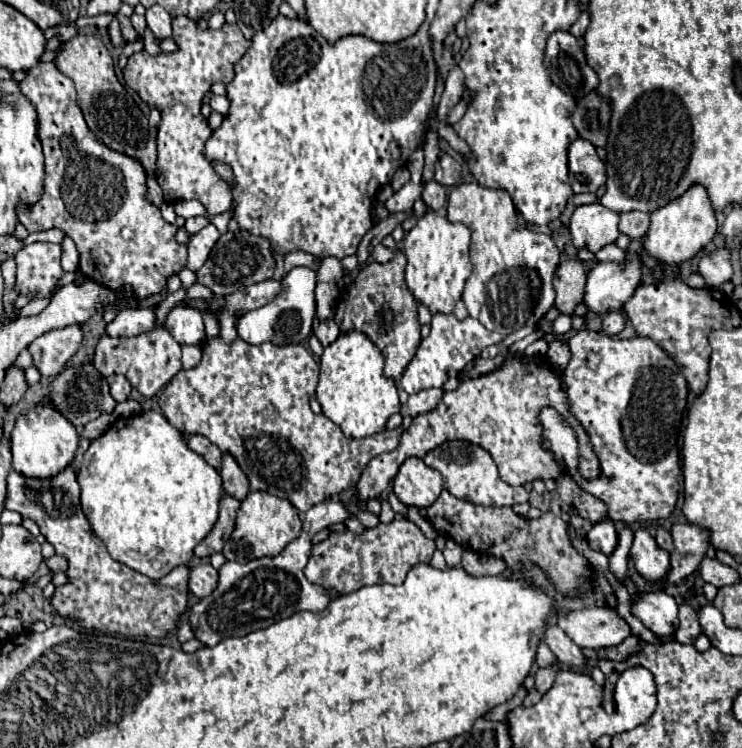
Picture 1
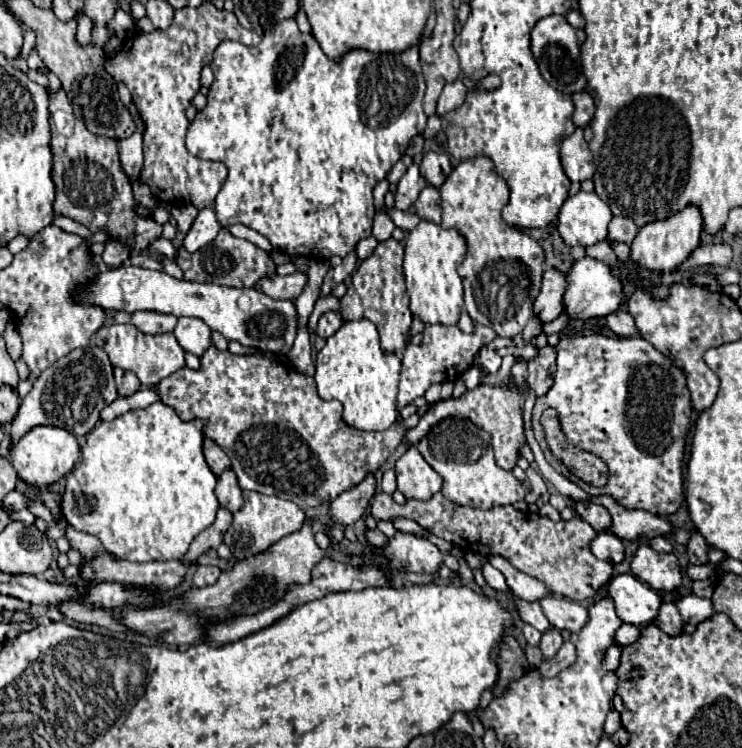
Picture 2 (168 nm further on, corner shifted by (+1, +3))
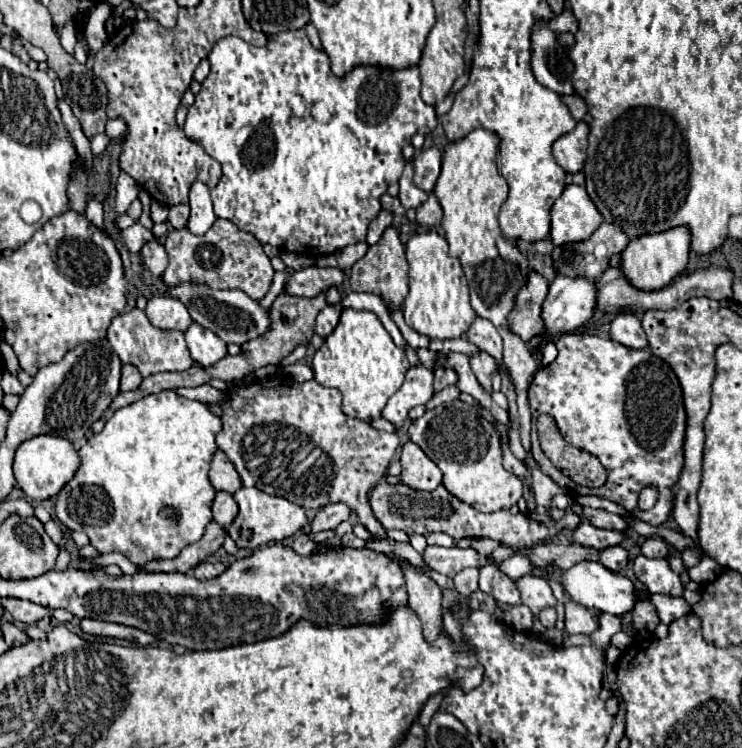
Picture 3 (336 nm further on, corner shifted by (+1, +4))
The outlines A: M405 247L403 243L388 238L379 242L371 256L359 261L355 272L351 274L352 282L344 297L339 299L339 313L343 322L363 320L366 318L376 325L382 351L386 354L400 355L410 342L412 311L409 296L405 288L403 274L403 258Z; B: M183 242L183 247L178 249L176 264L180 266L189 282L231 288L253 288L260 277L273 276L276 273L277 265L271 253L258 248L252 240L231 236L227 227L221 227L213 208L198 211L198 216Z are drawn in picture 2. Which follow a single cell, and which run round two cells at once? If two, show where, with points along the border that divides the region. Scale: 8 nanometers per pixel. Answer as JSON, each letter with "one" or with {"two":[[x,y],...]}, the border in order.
{"A":"one","B":{"two":[[221,227],[215,237],[198,250],[190,253],[182,247]]}}

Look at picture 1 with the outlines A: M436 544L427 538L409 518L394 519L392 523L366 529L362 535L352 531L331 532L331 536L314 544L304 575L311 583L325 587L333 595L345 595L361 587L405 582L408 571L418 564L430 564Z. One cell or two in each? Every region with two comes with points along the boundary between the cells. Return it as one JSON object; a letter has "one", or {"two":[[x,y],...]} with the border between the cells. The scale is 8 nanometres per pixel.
{"A":"one"}

